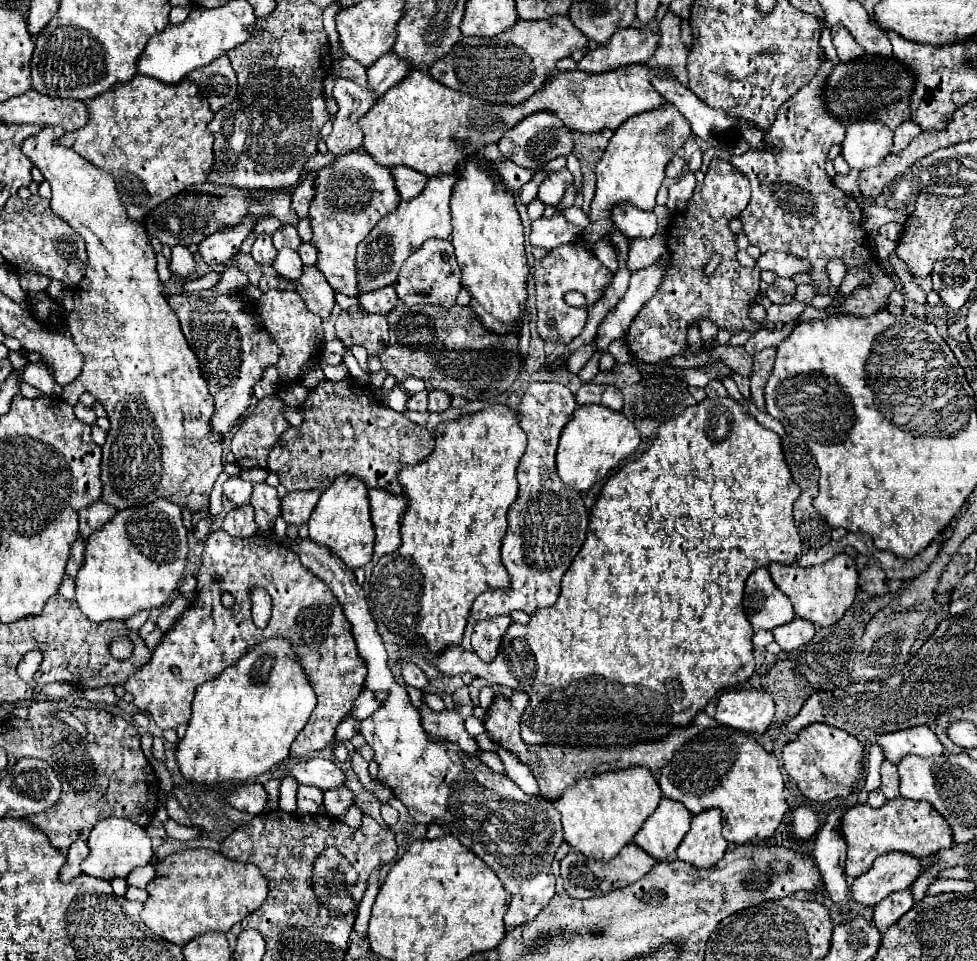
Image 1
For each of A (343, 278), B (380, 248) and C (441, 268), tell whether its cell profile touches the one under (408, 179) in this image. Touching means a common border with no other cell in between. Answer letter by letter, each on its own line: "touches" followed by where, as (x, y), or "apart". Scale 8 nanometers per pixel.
A: touches (394, 185)
B: touches (417, 195)
C: apart

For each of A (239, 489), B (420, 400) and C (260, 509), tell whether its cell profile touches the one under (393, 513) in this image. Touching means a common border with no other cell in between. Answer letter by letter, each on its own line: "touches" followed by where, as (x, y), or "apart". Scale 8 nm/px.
A: apart
B: apart
C: apart

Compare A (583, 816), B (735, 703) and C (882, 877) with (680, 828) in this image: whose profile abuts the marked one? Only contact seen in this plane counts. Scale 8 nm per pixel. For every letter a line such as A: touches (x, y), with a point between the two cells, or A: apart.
A: touches (646, 819)
B: apart
C: apart

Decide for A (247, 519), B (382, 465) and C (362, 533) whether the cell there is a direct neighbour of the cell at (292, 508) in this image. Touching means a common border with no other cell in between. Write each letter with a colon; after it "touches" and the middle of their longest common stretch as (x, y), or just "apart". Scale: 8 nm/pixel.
A: apart
B: touches (305, 490)
C: touches (313, 508)

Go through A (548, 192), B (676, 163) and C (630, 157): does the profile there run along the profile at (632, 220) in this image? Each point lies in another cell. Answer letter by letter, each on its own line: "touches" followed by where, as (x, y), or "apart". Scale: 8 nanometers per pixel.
A: apart
B: apart
C: touches (621, 204)

